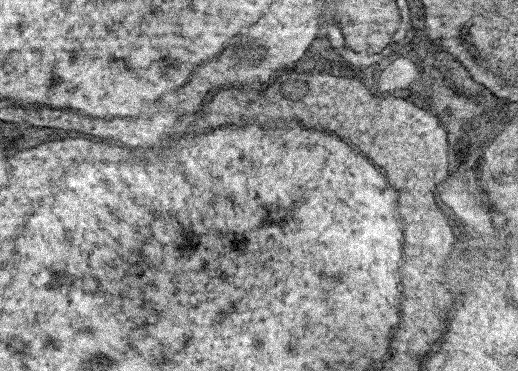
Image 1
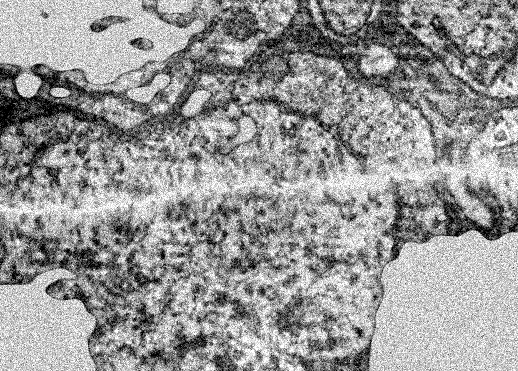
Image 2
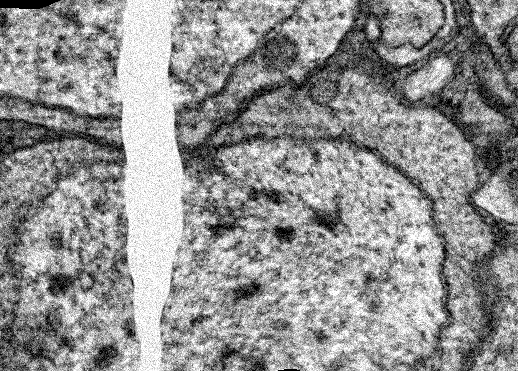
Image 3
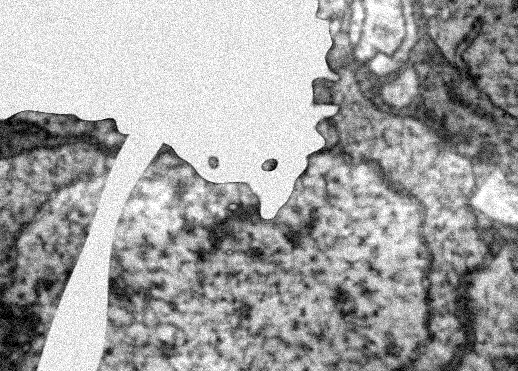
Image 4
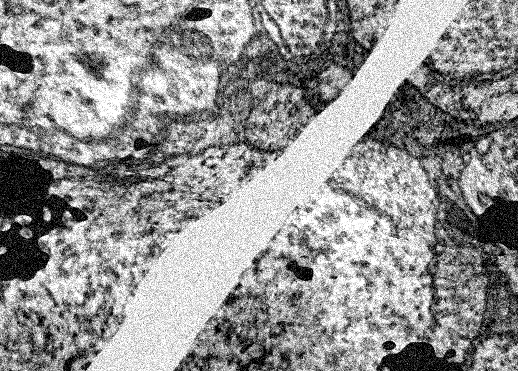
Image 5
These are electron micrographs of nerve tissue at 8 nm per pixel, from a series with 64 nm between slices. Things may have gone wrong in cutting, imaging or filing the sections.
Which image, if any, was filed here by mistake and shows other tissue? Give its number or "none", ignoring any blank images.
none

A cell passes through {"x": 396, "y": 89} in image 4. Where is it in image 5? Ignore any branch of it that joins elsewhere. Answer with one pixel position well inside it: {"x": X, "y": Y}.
{"x": 334, "y": 84}

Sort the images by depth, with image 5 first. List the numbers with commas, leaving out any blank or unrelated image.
5, 2, 1, 3, 4

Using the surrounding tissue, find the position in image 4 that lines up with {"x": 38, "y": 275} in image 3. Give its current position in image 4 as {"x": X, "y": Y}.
{"x": 25, "y": 274}

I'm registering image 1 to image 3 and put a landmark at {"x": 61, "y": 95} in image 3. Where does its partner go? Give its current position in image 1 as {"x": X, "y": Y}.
{"x": 70, "y": 96}

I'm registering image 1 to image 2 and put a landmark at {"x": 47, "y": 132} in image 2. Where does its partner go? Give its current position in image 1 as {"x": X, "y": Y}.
{"x": 61, "y": 155}

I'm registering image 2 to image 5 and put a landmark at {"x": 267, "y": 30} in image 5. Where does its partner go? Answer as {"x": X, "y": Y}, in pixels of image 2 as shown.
{"x": 311, "y": 8}

